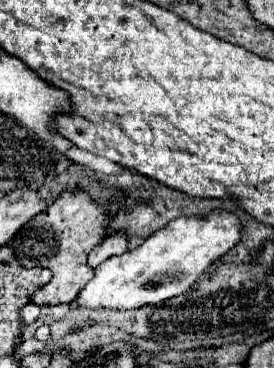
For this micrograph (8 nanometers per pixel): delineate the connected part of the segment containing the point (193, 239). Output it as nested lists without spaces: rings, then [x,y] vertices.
[[[213,210],[207,216],[179,216],[151,234],[139,248],[127,250],[97,266],[95,276],[81,290],[75,304],[87,310],[133,310],[145,304],[161,304],[187,292],[215,260],[225,256],[239,242],[241,234],[241,220],[227,210]]]

